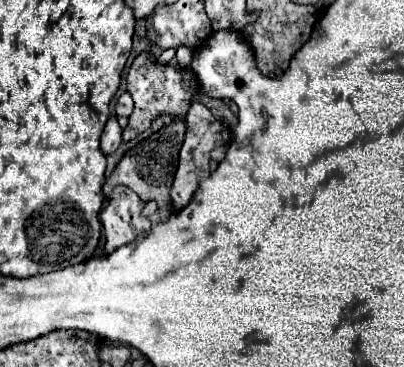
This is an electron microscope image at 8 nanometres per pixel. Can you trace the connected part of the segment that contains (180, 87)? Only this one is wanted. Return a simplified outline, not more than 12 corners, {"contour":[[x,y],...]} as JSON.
{"contour":[[135,57],[127,91],[135,101],[123,139],[157,115],[187,113],[201,89],[189,69]]}

